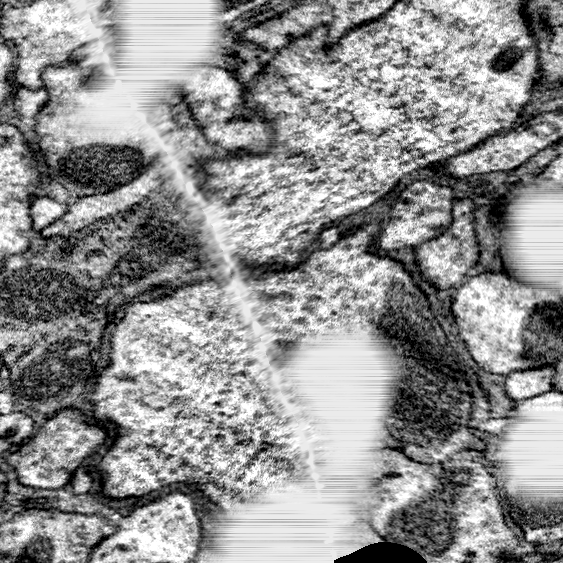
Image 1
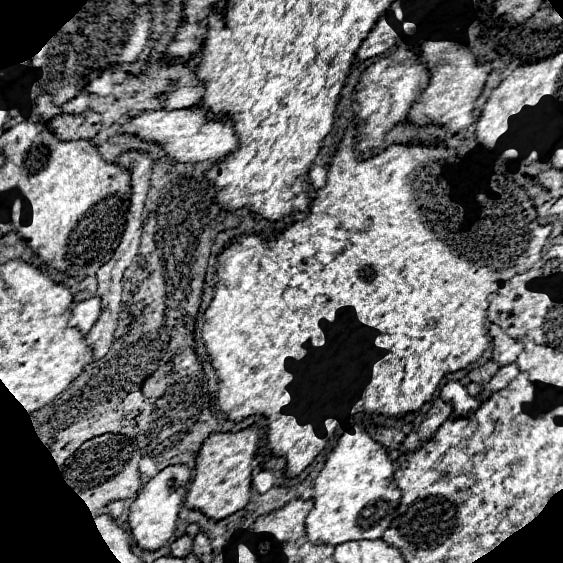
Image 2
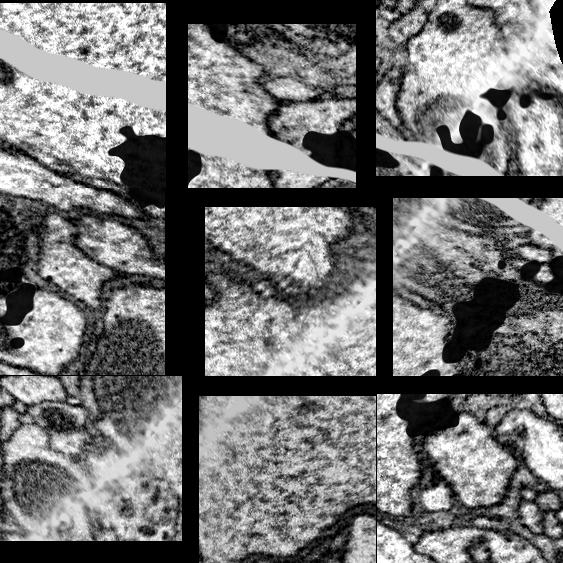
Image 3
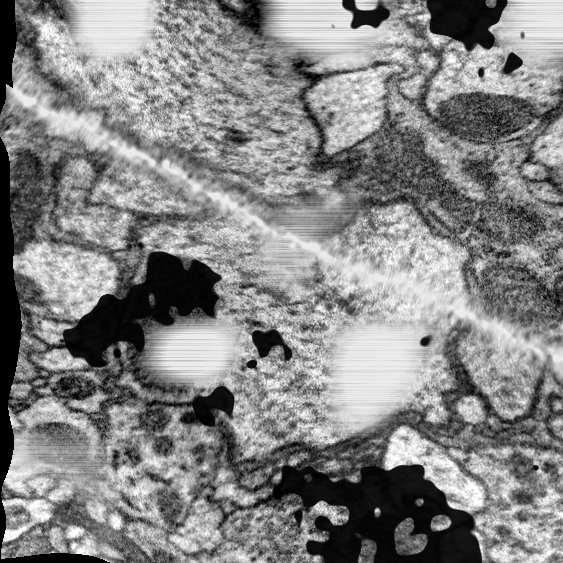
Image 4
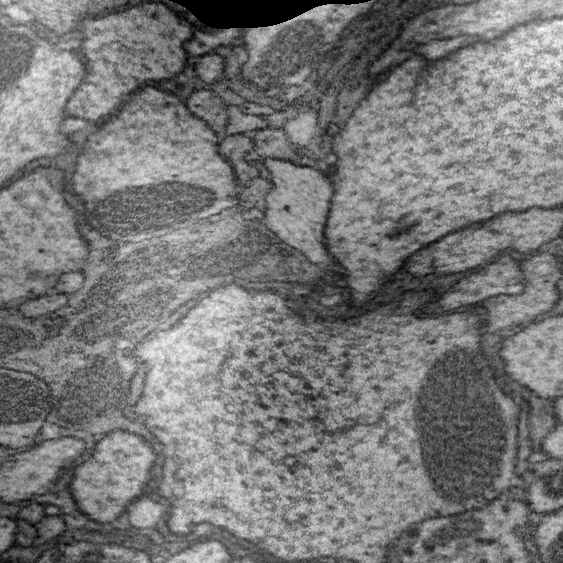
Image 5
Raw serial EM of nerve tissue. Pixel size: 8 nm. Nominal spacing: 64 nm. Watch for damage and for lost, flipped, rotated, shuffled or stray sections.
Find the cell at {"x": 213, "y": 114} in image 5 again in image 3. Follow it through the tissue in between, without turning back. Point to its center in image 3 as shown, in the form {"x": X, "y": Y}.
{"x": 410, "y": 24}

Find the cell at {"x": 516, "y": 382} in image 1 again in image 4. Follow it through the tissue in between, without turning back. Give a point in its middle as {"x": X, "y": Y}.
{"x": 51, "y": 332}

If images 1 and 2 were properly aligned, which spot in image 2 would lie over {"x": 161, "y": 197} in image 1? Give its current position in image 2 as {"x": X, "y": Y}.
{"x": 152, "y": 213}

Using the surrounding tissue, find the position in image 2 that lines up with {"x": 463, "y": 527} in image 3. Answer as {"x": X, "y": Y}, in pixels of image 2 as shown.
{"x": 260, "y": 513}

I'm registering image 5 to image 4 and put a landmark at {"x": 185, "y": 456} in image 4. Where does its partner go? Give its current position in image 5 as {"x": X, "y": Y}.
{"x": 435, "y": 560}

